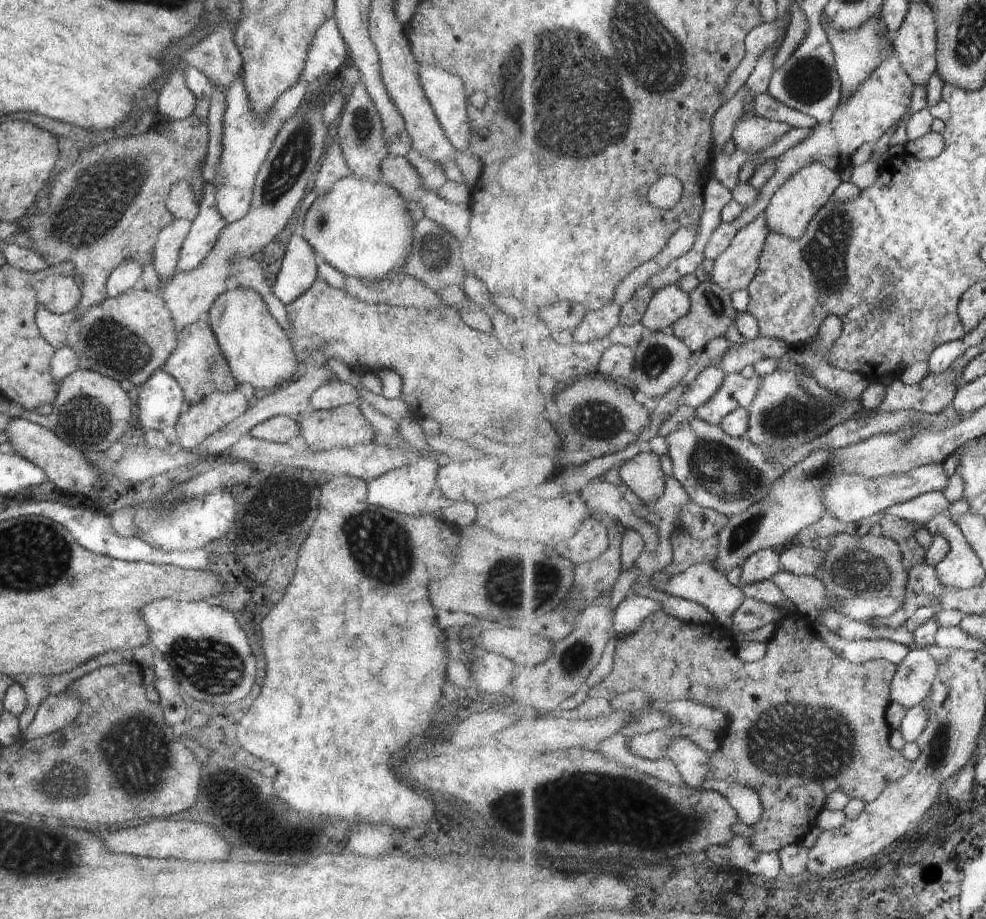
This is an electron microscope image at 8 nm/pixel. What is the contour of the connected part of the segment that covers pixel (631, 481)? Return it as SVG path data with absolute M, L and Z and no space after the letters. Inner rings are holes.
M652 452L637 454L618 469L624 487L631 489L644 504L655 503L666 492L666 472L660 456Z

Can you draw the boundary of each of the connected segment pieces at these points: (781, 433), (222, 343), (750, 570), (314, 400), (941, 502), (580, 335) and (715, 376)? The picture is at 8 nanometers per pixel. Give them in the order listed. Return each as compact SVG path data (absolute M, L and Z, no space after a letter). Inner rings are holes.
M780 370L762 379L762 385L749 410L750 429L746 438L756 447L780 455L804 447L828 435L838 424L864 415L860 401L846 401L841 395L820 385L814 377Z
M239 289L235 292L223 293L216 298L210 308L207 320L226 361L230 366L234 379L239 385L250 384L258 394L277 390L280 385L290 381L296 374L298 360L290 343L286 330L270 314L263 298L254 290Z
M763 549L756 552L743 567L742 583L773 580L783 569L782 551Z
M331 380L318 388L311 397L310 410L322 411L337 408L346 404L359 404L361 397L351 384L337 380Z
M931 492L923 494L914 500L894 504L884 510L885 515L901 516L905 520L917 523L928 529L929 523L948 511L952 506L945 492Z
M610 304L602 310L588 312L582 326L576 332L578 342L592 342L601 340L609 335L622 323L622 306Z
M709 365L684 392L686 404L695 410L707 404L722 387L727 373L718 365Z

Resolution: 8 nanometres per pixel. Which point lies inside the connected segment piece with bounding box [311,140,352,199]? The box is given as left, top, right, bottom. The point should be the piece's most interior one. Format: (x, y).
(334, 167)

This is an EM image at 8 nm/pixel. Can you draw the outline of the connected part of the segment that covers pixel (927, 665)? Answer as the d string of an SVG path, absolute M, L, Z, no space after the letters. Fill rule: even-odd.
M914 649L899 666L898 677L893 679L892 699L913 710L923 704L932 691L939 672L936 658L927 649Z

